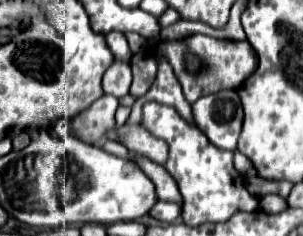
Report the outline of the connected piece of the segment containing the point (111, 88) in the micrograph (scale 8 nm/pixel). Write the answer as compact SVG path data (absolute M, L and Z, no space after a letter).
M114 60L114 64L106 70L102 78L102 88L106 94L122 98L128 94L132 82L132 72L130 72L130 62L120 62Z

